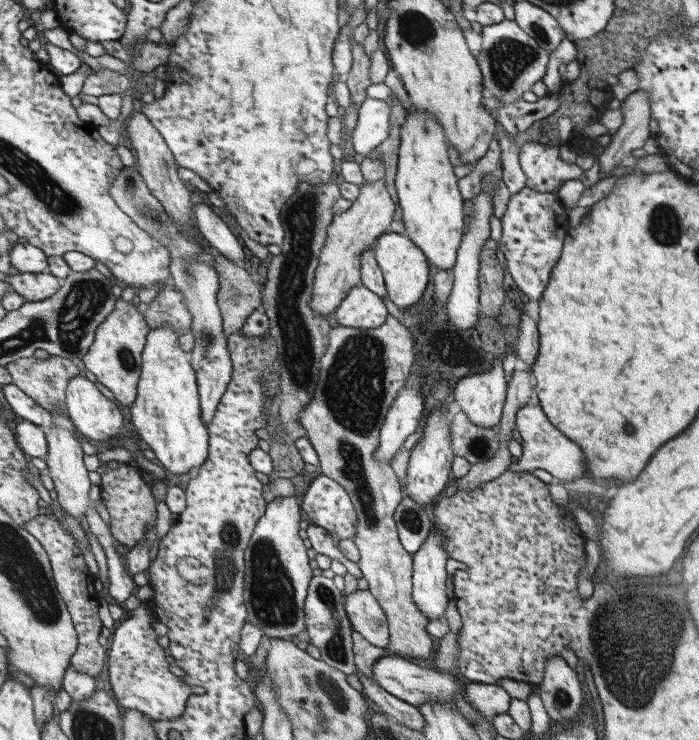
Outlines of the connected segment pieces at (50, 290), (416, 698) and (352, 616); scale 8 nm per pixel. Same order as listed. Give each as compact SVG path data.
M50 271L46 273L19 272L8 279L13 288L30 302L42 302L52 298L60 292L64 283L60 277Z
M385 656L373 664L373 679L390 694L404 700L412 706L419 707L421 704L434 701L443 703L455 703L455 692L462 692L454 674L440 674L434 670L424 670L404 658L398 656Z
M369 590L346 594L345 611L353 626L372 646L386 649L390 642L389 624L384 609Z

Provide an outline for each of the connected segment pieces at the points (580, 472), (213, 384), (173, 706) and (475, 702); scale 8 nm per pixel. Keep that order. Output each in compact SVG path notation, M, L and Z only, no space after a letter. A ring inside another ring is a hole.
M525 404L518 410L515 422L522 437L523 453L516 462L509 466L508 470L514 472L530 471L531 473L534 470L546 470L554 476L555 482L560 482L569 487L572 486L574 480L586 474L582 450L572 440L568 440L564 434L554 428L554 425L544 414L541 405Z
M130 167L124 168L122 175L113 184L112 194L119 205L130 216L133 216L138 224L151 232L168 248L171 248L173 256L171 283L176 284L187 296L188 308L194 314L195 326L193 326L192 331L196 334L197 345L192 352L193 363L197 368L199 383L201 384L203 419L210 425L215 422L221 402L223 402L224 395L229 391L235 374L235 360L232 358L229 348L229 337L225 332L225 319L219 303L220 273L215 269L212 262L198 261L198 254L207 252L204 237L199 238L176 222L176 219L163 205L163 201L152 192L140 171L134 172Z
M144 601L115 631L112 648L109 651L110 657L110 678L111 684L116 696L120 697L120 704L126 709L135 708L155 720L174 720L180 718L186 711L191 696L195 693L192 685L188 684L182 677L176 676L170 670L170 658L166 648L160 646L160 636L152 628L154 622L159 622L155 614L155 608L152 601Z
M471 681L465 688L465 700L488 721L510 710L512 696L500 685Z

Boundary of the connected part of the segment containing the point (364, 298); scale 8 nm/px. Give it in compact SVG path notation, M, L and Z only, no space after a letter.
M358 285L347 292L347 298L336 309L335 324L352 329L378 328L388 316L380 295L364 285Z

